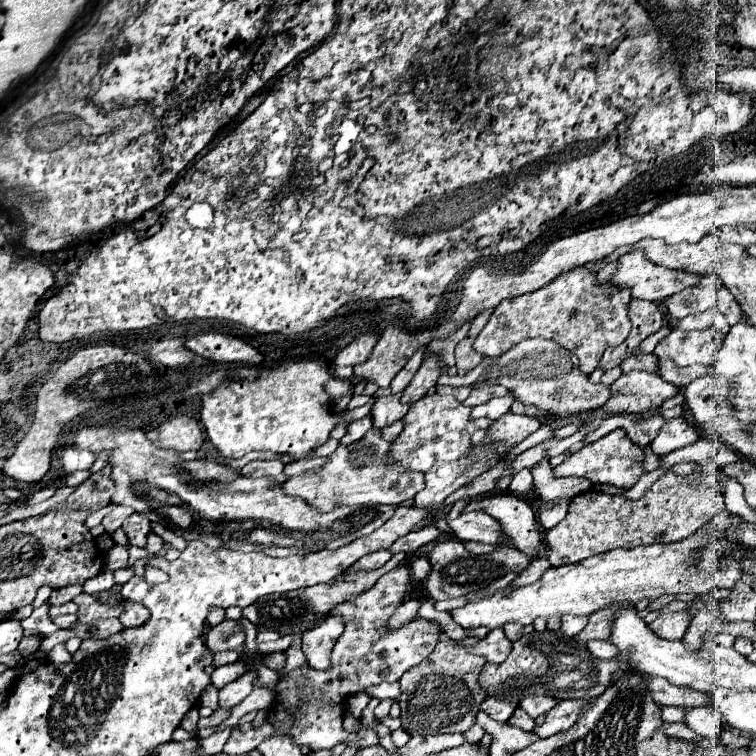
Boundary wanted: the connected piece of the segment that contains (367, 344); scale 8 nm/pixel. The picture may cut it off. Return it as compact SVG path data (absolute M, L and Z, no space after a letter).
M360 335L352 345L348 345L346 349L342 349L336 357L336 365L338 367L354 367L360 365L364 361L368 361L372 349L376 345L376 337L374 335Z

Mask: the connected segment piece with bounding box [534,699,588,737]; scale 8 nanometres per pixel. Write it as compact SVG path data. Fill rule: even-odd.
M582 699L560 701L560 703L546 715L546 721L534 729L534 733L540 735L540 737L548 737L548 735L554 735L554 733L560 733L560 731L572 727L572 725L576 723L576 719L580 717L584 705L588 705L588 703L582 701Z

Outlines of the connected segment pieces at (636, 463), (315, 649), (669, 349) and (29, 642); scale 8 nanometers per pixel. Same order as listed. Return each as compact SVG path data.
M616 429L612 433L608 433L606 437L584 445L578 453L570 455L562 465L558 465L554 471L554 477L582 477L588 479L590 483L610 483L616 487L634 487L636 481L640 479L640 475L644 473L642 467L642 455L634 455L634 451L642 451L640 447L636 447L628 437L624 429Z
M328 615L320 625L308 629L302 635L302 649L308 659L308 665L312 669L328 669L330 665L330 653L334 643L344 631L344 623L336 615Z
M708 327L702 331L672 329L672 333L656 345L652 355L670 357L678 367L688 367L696 363L714 365L722 341L724 335L716 327Z
M39 633L27 638L24 637L18 646L18 650L21 655L25 657L31 653L38 651L43 638L44 636Z

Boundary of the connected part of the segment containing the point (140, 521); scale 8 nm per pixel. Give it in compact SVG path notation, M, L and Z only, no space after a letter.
M134 513L134 515L130 515L130 517L124 521L122 529L124 529L126 535L128 535L128 545L140 547L140 549L146 547L146 537L148 537L148 533L150 533L150 523L148 523L146 517Z

